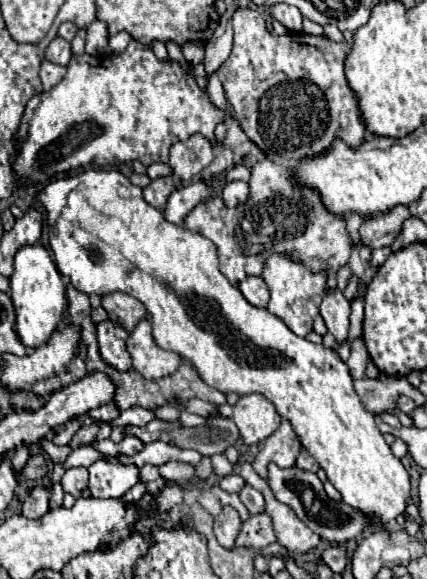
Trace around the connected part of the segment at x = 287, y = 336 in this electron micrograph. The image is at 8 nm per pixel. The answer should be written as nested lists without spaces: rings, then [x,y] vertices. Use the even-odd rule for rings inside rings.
[[[89,170],[65,180],[55,180],[45,186],[39,200],[47,208],[51,234],[57,224],[57,242],[49,242],[57,270],[69,278],[75,288],[97,296],[109,292],[135,296],[153,318],[153,332],[157,332],[155,342],[165,350],[177,352],[183,360],[191,360],[209,386],[225,394],[237,392],[239,396],[257,392],[271,400],[279,416],[291,422],[301,444],[325,470],[329,482],[341,492],[347,506],[359,510],[369,520],[379,520],[383,530],[405,512],[411,500],[409,474],[401,460],[393,456],[375,418],[365,412],[361,400],[357,400],[347,364],[343,364],[333,350],[295,336],[285,322],[269,310],[249,304],[219,272],[217,250],[211,240],[169,224],[161,210],[143,200],[141,188],[133,186],[129,178],[117,170]],[[91,252],[97,252],[101,260],[91,262]]]

